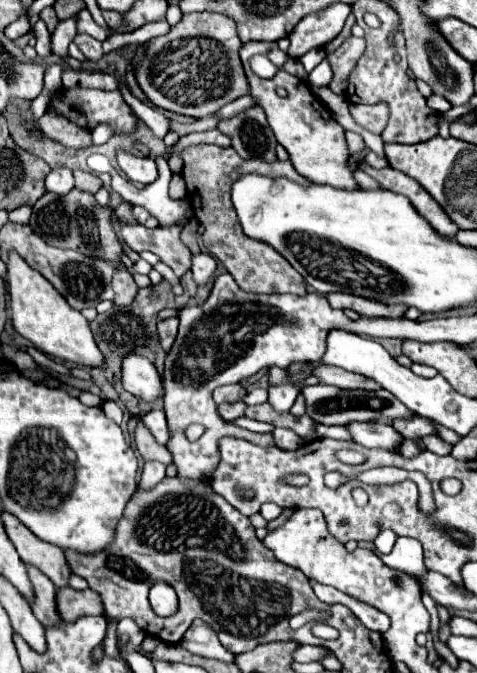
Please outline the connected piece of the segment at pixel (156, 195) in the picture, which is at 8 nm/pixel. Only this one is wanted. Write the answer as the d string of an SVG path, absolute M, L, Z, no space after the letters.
M157 156L155 162L159 166L159 178L153 184L137 190L129 180L113 174L111 188L113 192L121 194L125 202L147 208L149 214L159 220L159 226L185 226L193 218L189 216L189 204L187 200L173 200L169 196L169 182L173 172L167 160L163 156Z

